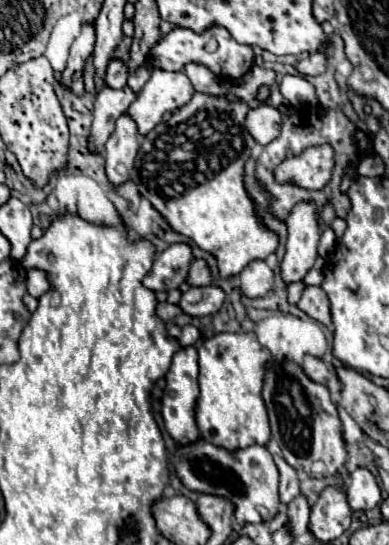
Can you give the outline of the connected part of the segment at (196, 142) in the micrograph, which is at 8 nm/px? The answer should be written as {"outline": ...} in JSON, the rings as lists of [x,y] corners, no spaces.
{"outline":[[[253,66],[247,78],[227,84],[231,94],[243,98],[241,104],[231,104],[223,96],[195,92],[187,106],[175,110],[153,130],[153,144],[143,146],[135,160],[139,194],[151,202],[175,232],[191,238],[201,250],[215,256],[223,280],[237,276],[253,260],[265,260],[277,248],[277,236],[261,226],[243,188],[243,164],[251,154],[251,144],[255,144],[243,124],[247,110],[261,104],[255,100],[261,84],[273,88],[265,104],[287,106],[287,100],[277,90],[275,74]]]}

